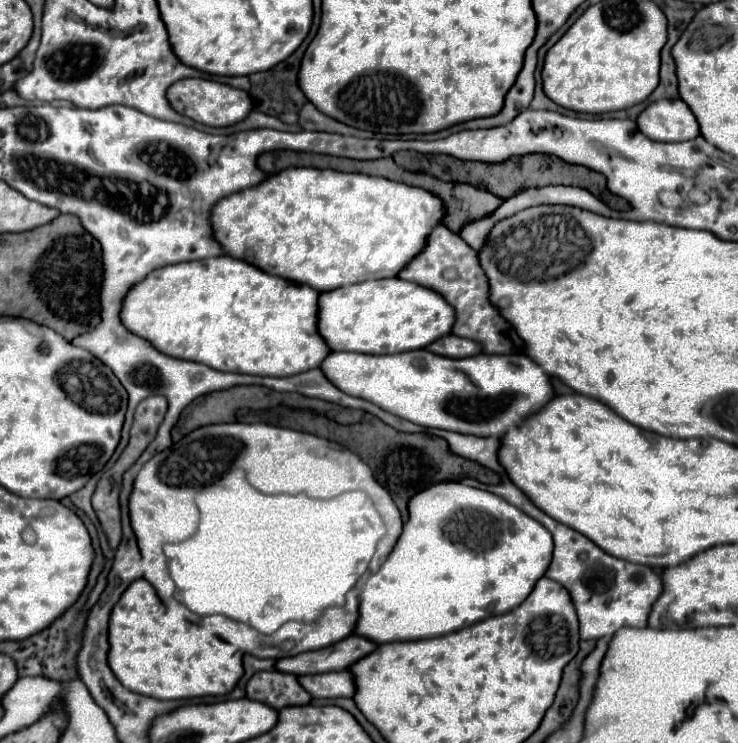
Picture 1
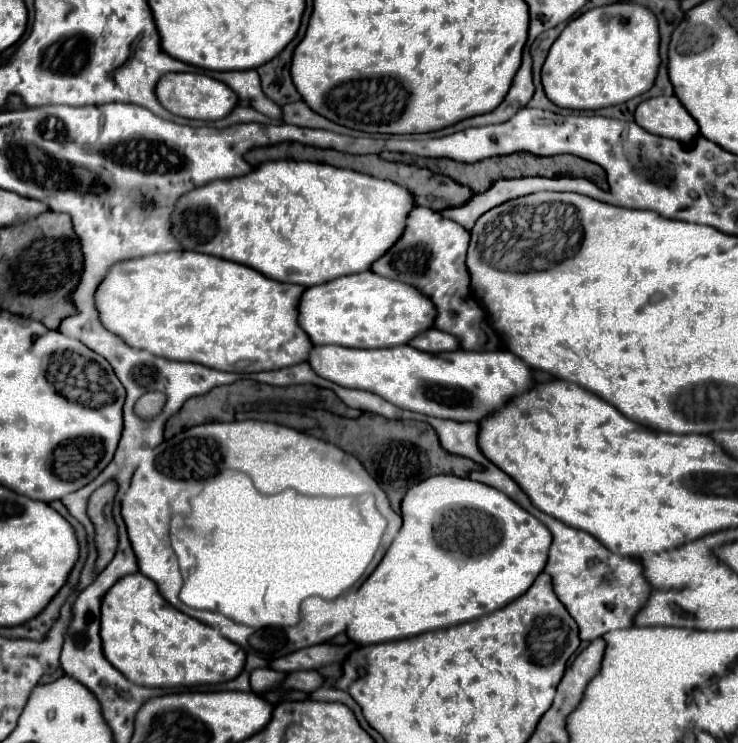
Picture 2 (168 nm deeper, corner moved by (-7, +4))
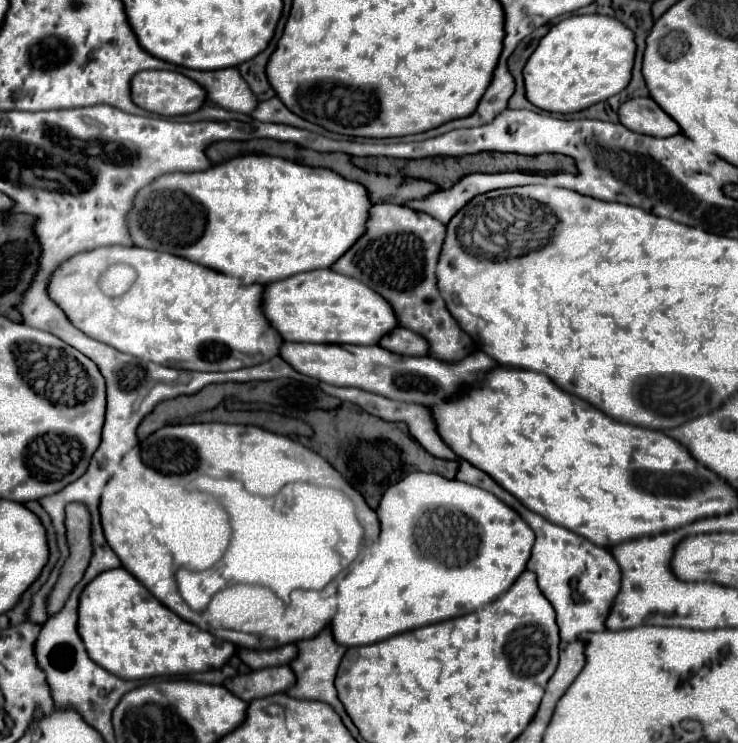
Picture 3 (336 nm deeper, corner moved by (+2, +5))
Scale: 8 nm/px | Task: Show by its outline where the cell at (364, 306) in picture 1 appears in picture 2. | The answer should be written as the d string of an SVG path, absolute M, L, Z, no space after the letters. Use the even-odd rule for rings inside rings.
M368 270L310 286L302 292L302 300L298 302L298 324L302 324L313 346L390 348L408 344L408 340L432 328L434 316L436 310L432 302L416 288L384 280Z

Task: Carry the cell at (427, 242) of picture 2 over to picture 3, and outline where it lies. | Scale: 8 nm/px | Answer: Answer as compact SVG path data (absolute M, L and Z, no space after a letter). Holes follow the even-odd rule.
M379 203L371 209L367 233L331 269L363 281L389 299L397 311L399 327L407 325L407 329L423 335L431 345L431 357L459 361L473 353L477 343L453 319L437 285L437 261L445 241L445 231L445 225L427 213L417 213L403 205Z

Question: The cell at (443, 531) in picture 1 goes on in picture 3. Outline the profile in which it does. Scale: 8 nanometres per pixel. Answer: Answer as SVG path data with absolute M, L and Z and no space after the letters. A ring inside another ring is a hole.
M411 473L407 475L403 481L399 481L397 485L389 487L381 499L381 505L377 509L379 513L379 521L381 521L381 537L377 541L377 545L373 547L373 551L369 555L365 555L361 559L361 555L353 561L353 565L349 567L347 575L343 581L339 581L339 593L337 593L337 611L335 617L331 621L331 629L333 629L333 637L337 639L337 643L345 645L345 647L357 647L357 645L371 645L383 639L389 639L393 635L411 631L411 629L419 629L425 625L433 625L433 623L441 623L453 617L461 617L461 615L469 615L489 603L493 603L501 593L505 593L513 581L517 581L517 577L525 571L525 565L529 561L533 543L535 543L535 535L531 531L531 527L521 519L521 515L517 511L513 511L509 505L501 503L493 493L489 491L481 491L479 487L473 487L469 483L461 483L461 481L451 481L445 479L441 475L433 475L433 473Z

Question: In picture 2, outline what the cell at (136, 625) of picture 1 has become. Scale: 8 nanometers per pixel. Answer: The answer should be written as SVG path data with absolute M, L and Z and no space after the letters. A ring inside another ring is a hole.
M136 572L124 576L114 584L106 596L102 596L102 614L100 614L100 638L102 652L106 660L118 668L130 682L148 688L178 688L178 686L198 686L198 684L218 684L234 680L246 662L246 652L222 636L220 628L202 624L184 612L170 606L158 592L156 584L144 574Z

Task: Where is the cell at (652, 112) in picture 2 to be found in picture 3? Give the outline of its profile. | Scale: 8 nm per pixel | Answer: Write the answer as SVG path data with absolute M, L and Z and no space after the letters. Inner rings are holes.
M651 97L625 101L619 107L619 121L631 131L651 137L671 137L681 133L681 127Z

